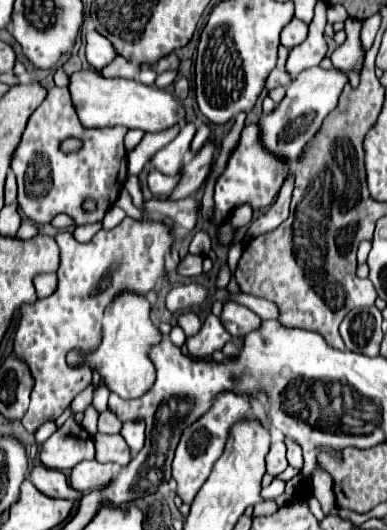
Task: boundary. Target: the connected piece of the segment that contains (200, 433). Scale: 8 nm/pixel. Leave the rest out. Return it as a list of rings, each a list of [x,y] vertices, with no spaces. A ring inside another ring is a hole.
[[[226,390],[224,394],[216,394],[216,402],[212,402],[212,410],[208,410],[208,414],[200,416],[192,426],[184,428],[176,448],[174,462],[172,462],[172,478],[178,482],[178,496],[182,498],[184,504],[192,504],[196,492],[210,476],[214,462],[220,458],[224,450],[232,424],[248,416],[250,416],[248,400],[242,394],[232,394]]]

